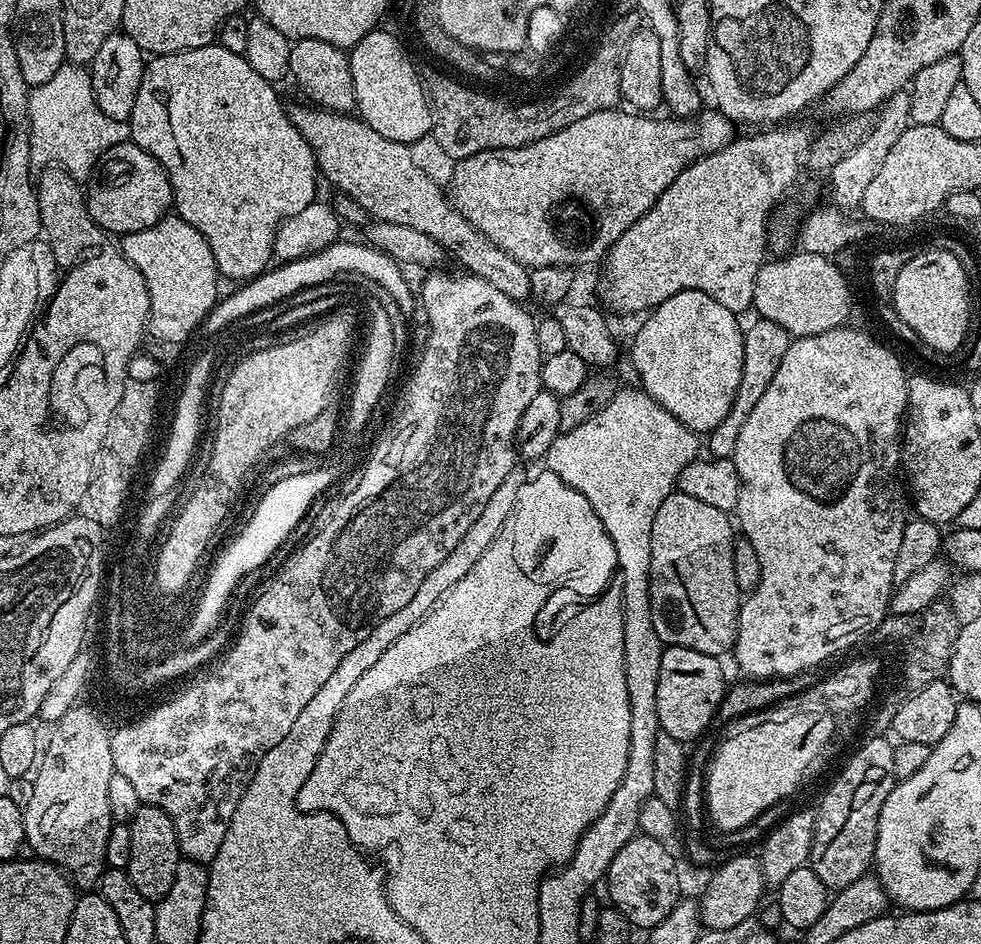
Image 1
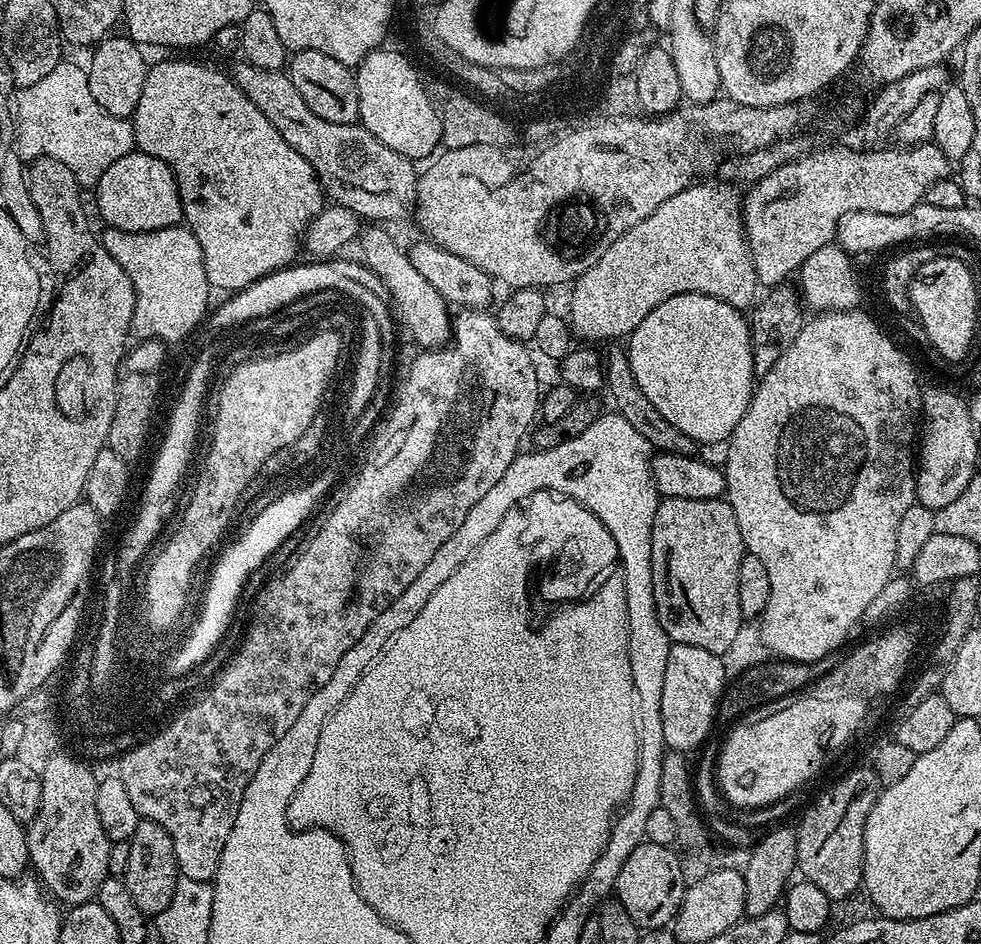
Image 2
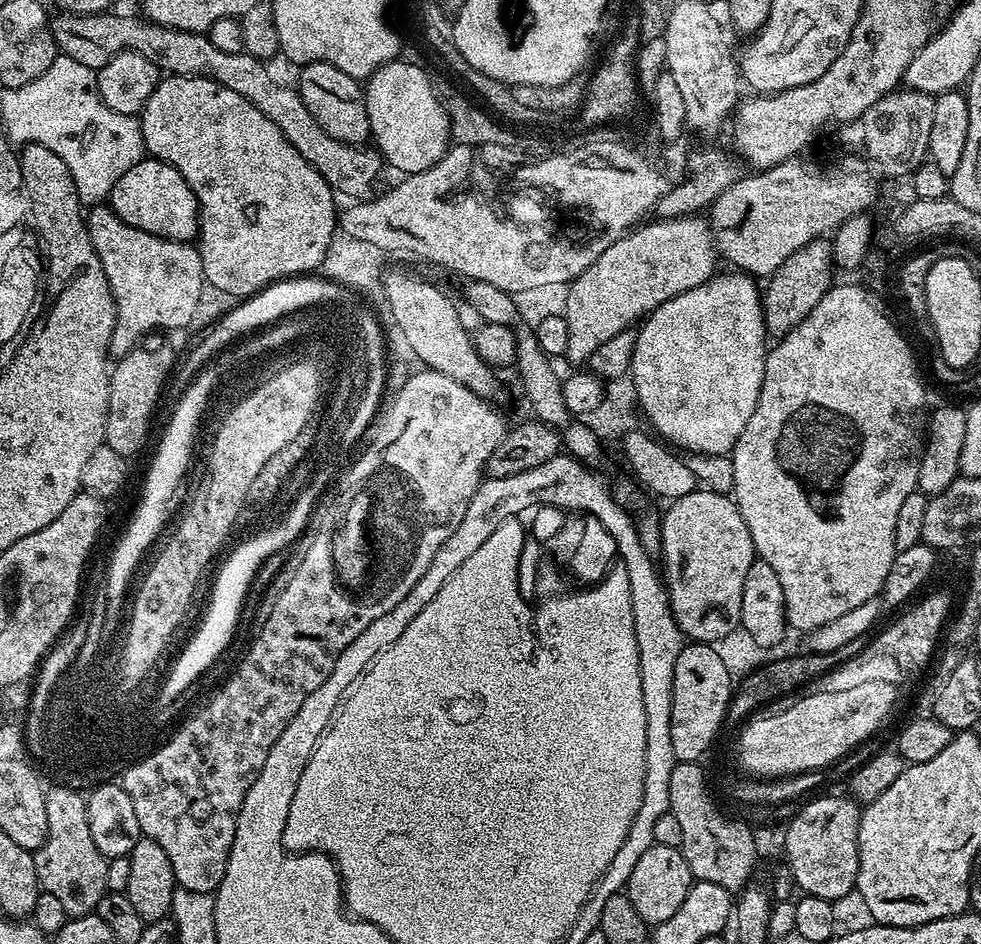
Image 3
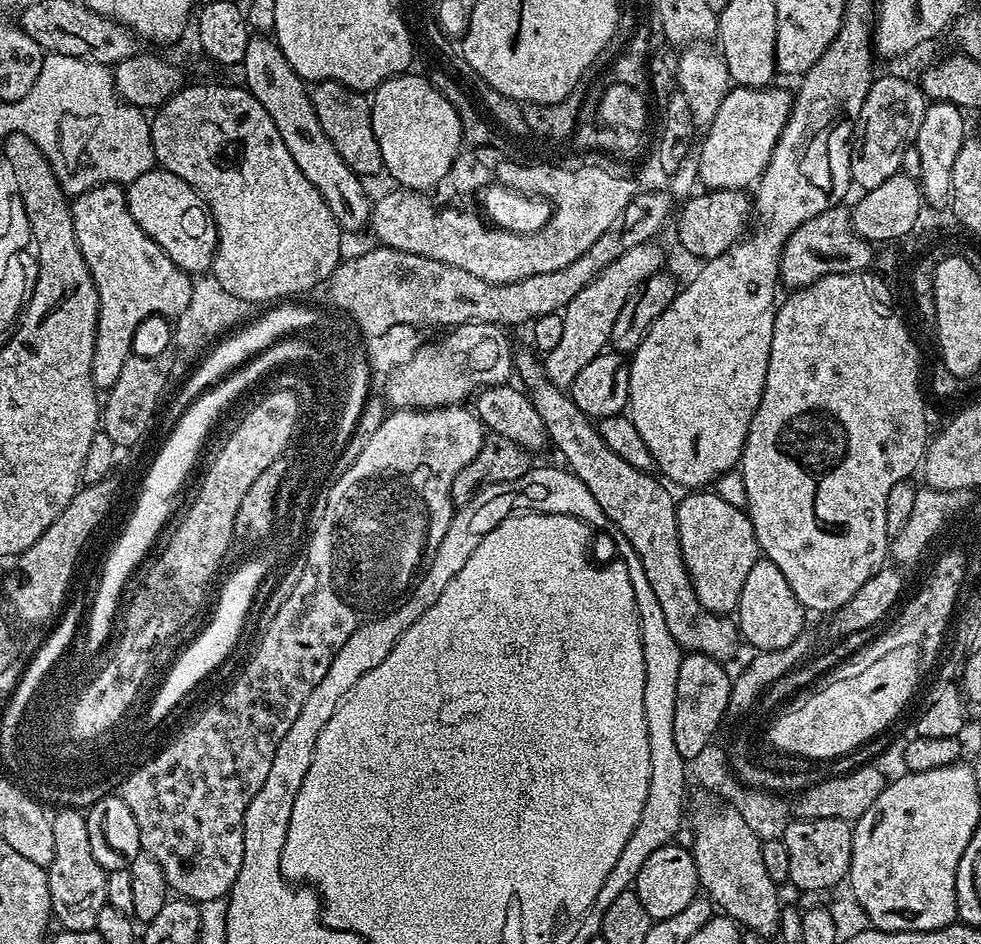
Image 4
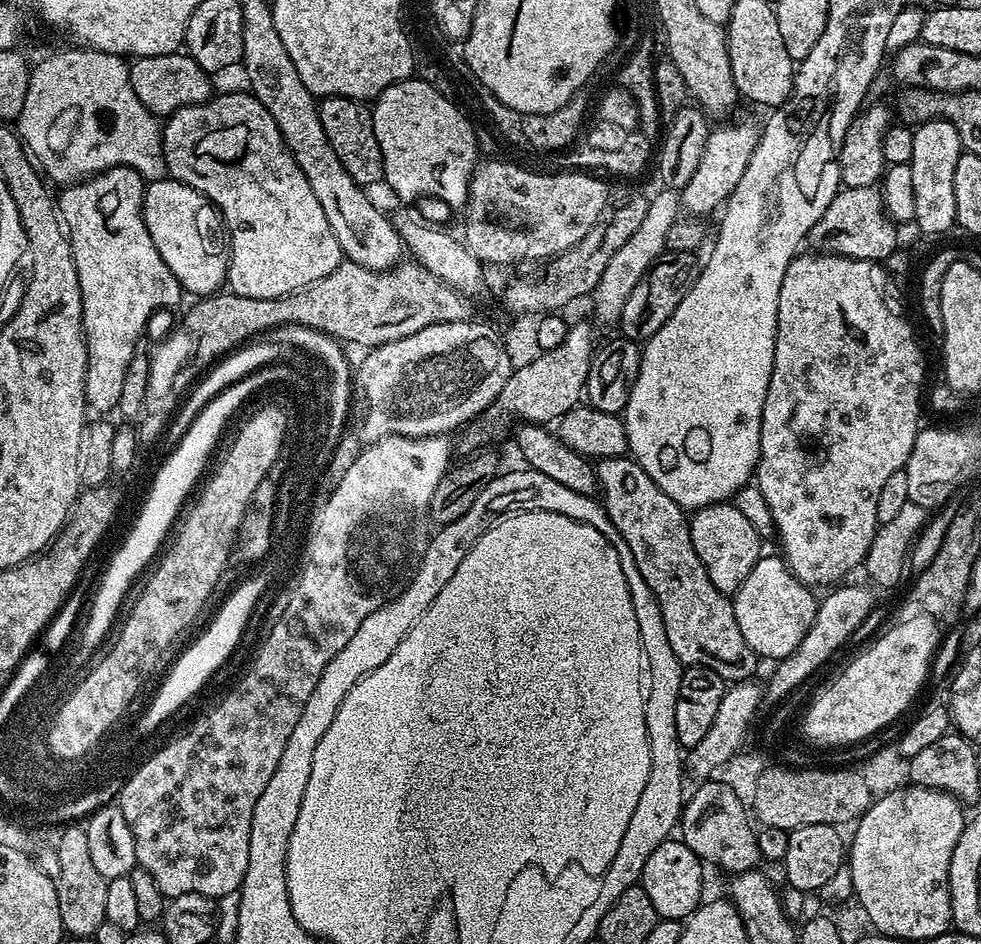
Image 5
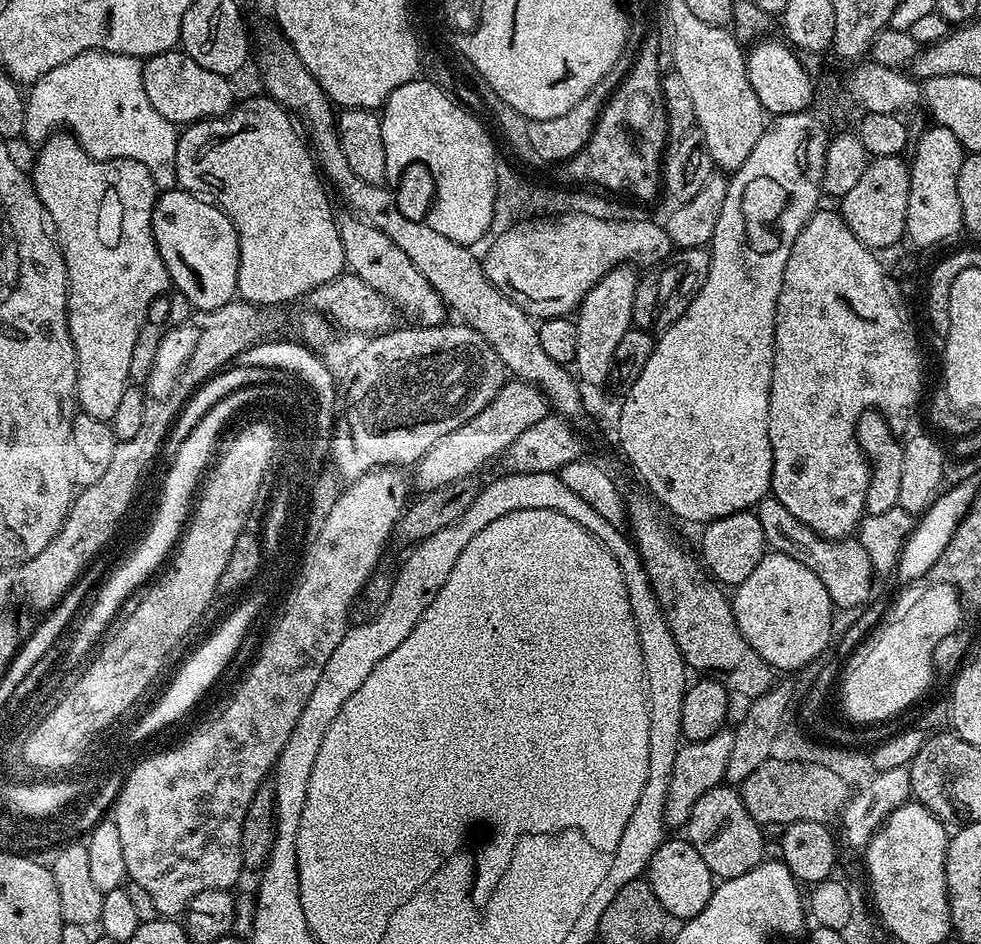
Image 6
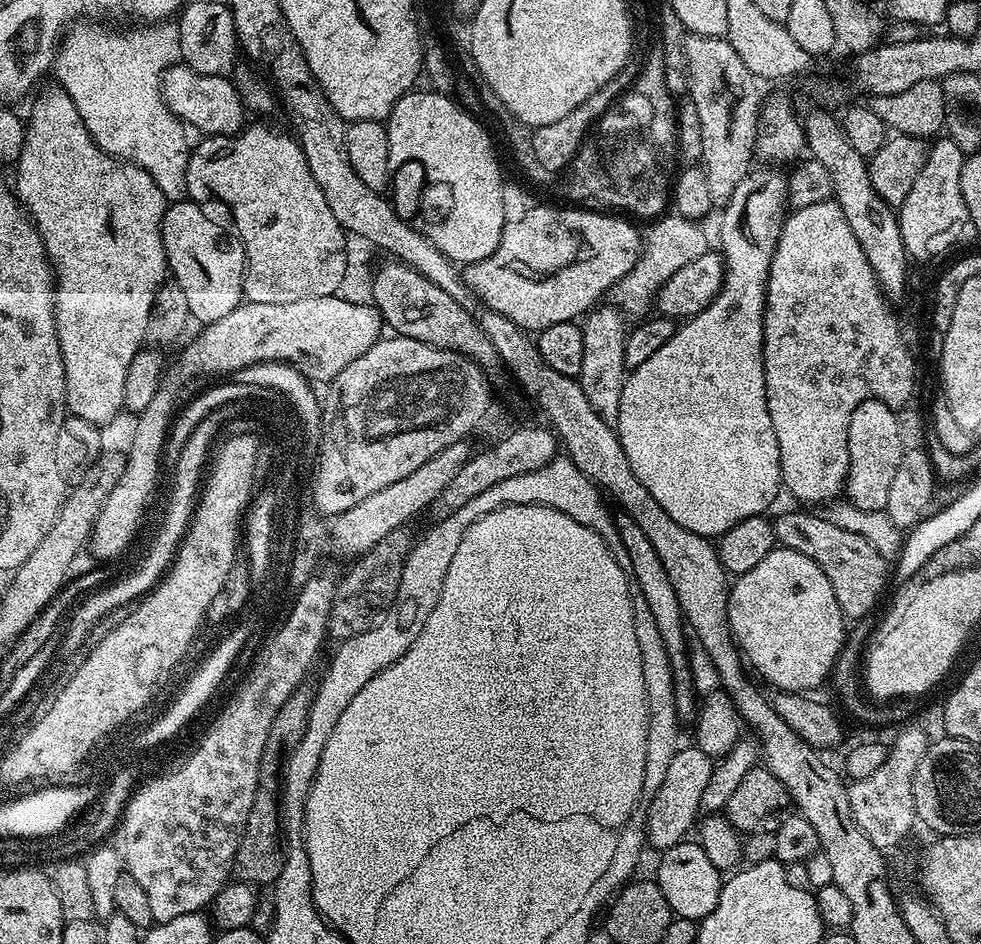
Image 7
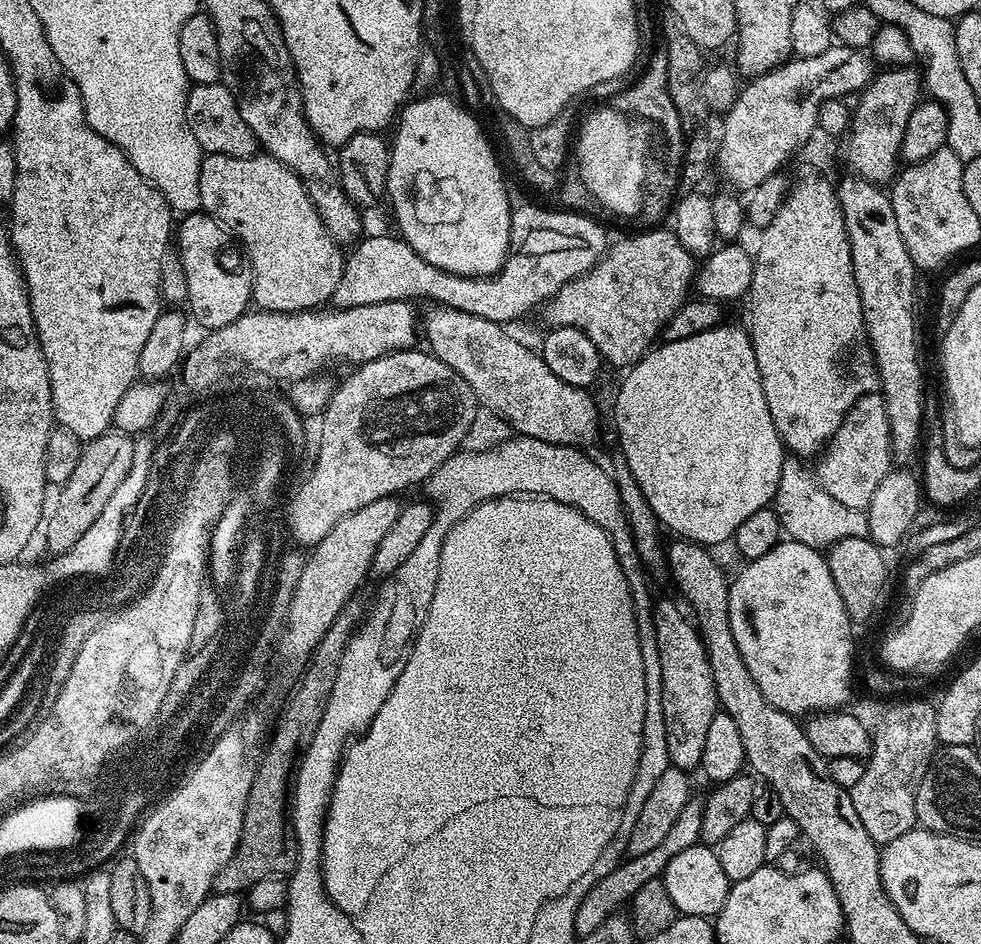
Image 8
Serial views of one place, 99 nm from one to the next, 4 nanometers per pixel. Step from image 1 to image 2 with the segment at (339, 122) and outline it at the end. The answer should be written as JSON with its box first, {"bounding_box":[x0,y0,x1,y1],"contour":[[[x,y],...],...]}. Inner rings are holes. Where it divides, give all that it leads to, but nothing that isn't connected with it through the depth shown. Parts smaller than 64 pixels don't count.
{"bounding_box":[230,62,418,222],"contour":[[[247,62],[239,63],[230,68],[232,79],[254,106],[270,118],[270,126],[310,162],[321,188],[333,203],[346,206],[368,222],[400,220],[413,213],[418,183],[418,170],[413,161],[391,150],[359,123],[336,123],[319,118],[303,102],[287,71],[262,70]]]}

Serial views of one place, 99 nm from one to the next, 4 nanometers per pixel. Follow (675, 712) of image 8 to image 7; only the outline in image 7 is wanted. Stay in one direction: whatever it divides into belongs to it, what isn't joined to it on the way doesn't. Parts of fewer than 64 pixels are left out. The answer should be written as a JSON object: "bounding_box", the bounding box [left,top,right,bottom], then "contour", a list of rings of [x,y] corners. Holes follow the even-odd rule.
{"bounding_box":[614,511,698,718],"contour":[[[617,511],[614,519],[618,534],[622,538],[622,546],[626,546],[626,558],[630,558],[630,576],[634,581],[635,591],[642,598],[646,598],[646,606],[650,606],[650,614],[654,614],[658,630],[662,630],[662,642],[666,642],[666,654],[670,658],[672,677],[676,683],[676,713],[680,718],[691,717],[698,707],[698,696],[692,693],[692,672],[688,669],[687,658],[684,657],[688,652],[689,640],[686,635],[684,611],[680,609],[674,586],[670,586],[666,566],[662,566],[662,558],[658,558],[658,550],[654,550],[654,542],[650,542],[650,538],[642,534],[638,522],[634,522],[634,518],[630,518],[625,512]]]}

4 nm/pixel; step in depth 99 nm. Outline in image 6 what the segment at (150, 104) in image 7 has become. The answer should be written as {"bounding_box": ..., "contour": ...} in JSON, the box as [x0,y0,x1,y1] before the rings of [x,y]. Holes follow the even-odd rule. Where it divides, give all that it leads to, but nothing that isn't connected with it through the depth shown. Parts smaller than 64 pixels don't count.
{"bounding_box":[23,52,178,189],"contour":[[[83,52],[70,62],[54,66],[50,74],[27,89],[23,139],[39,146],[53,130],[65,128],[95,160],[142,162],[157,189],[177,187],[178,128],[150,106],[150,98],[144,93],[143,69],[137,57],[113,52]]]}

